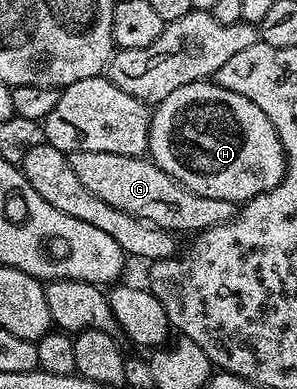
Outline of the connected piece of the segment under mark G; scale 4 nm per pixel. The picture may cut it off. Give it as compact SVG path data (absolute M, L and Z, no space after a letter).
M72 151L67 155L67 160L69 165L73 165L73 173L77 173L81 185L85 185L85 189L89 189L93 197L101 197L105 205L111 205L121 213L129 213L129 217L137 217L172 233L198 233L213 225L221 225L232 219L237 210L236 204L221 201L221 197L201 197L185 189L176 179L169 177L165 169L161 169L147 157L100 151Z

